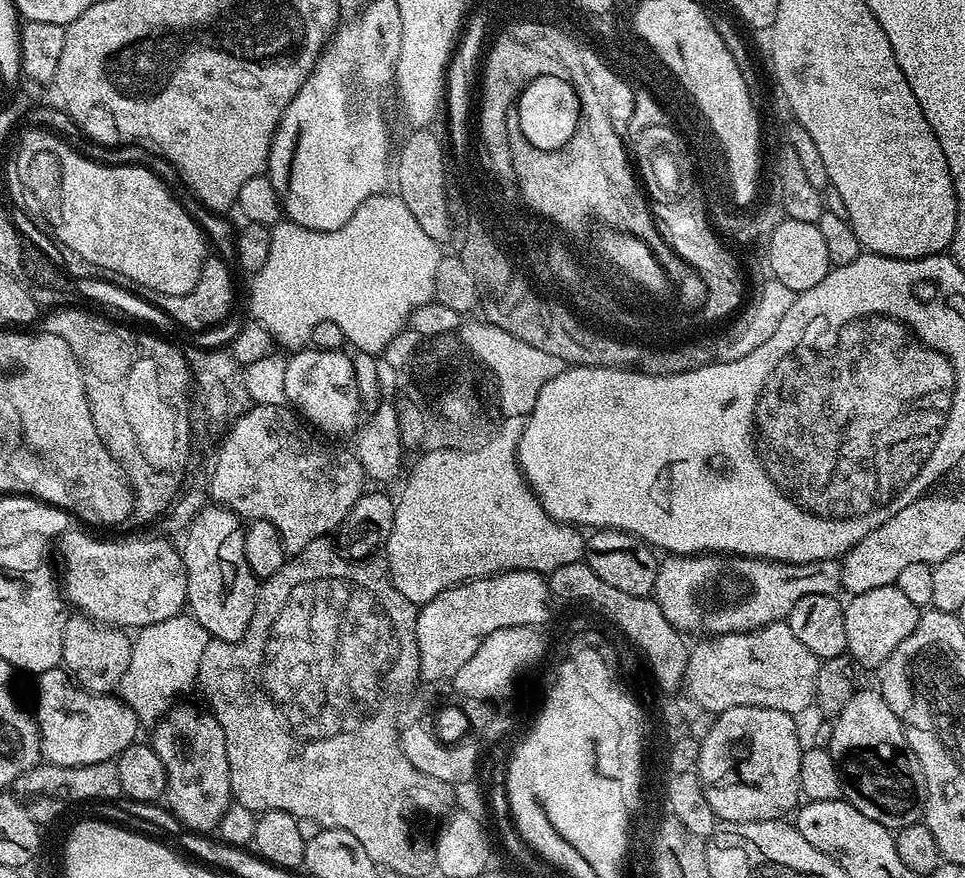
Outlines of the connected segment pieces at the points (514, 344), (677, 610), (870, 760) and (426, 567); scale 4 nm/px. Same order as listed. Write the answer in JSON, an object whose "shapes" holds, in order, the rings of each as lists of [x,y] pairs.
{"shapes":[[[[465,319],[459,325],[460,335],[465,339],[464,348],[475,355],[482,366],[493,373],[498,382],[498,394],[496,397],[499,411],[510,418],[526,418],[532,412],[538,394],[560,374],[564,374],[568,367],[566,360],[555,357],[539,348],[530,346],[522,339],[514,338],[512,334],[494,326],[488,321]]],[[[672,554],[659,561],[656,569],[656,605],[681,633],[700,632],[705,637],[728,636],[732,632],[755,632],[767,624],[783,621],[794,610],[798,598],[806,594],[836,596],[843,589],[841,561],[815,560],[805,564],[783,564],[777,560],[758,560],[755,556],[731,554]]],[[[906,734],[900,736],[900,748],[836,748],[834,762],[846,781],[842,788],[843,799],[853,804],[866,818],[874,818],[890,830],[899,830],[917,823],[924,815],[926,786],[922,766],[910,750]]],[[[504,440],[485,448],[465,450],[461,456],[427,456],[411,465],[412,473],[394,503],[394,530],[386,541],[386,571],[398,594],[406,594],[417,606],[429,604],[438,594],[455,584],[497,576],[500,572],[538,572],[550,574],[558,566],[579,564],[586,556],[586,536],[579,527],[552,519],[528,487],[516,459],[516,444]]]]}

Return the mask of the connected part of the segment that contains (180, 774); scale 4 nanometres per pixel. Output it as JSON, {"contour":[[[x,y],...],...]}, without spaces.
{"contour":[[[179,704],[169,708],[167,714],[151,729],[152,749],[158,754],[158,758],[162,758],[162,766],[166,770],[163,799],[168,811],[185,829],[201,834],[212,834],[219,829],[220,820],[233,803],[232,783],[226,762],[226,738],[211,711],[203,707],[195,708],[192,704]]]}

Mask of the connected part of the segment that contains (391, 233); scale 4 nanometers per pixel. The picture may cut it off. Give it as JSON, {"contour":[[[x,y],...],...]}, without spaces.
{"contour":[[[381,194],[366,198],[366,202],[362,202],[362,206],[358,206],[358,210],[354,210],[351,218],[338,230],[315,232],[291,222],[277,223],[271,229],[270,255],[266,257],[262,270],[258,270],[251,277],[252,289],[248,292],[248,308],[252,311],[252,314],[250,314],[251,319],[260,324],[277,345],[280,343],[282,347],[288,348],[287,350],[299,350],[311,341],[312,331],[314,326],[318,326],[318,322],[334,322],[342,329],[344,339],[349,345],[353,344],[360,352],[373,354],[378,348],[383,349],[389,345],[389,337],[392,336],[392,332],[396,331],[396,328],[409,327],[412,312],[417,308],[415,301],[427,300],[430,294],[433,293],[435,280],[431,278],[431,275],[441,269],[441,245],[434,243],[430,238],[430,234],[426,234],[426,230],[422,230],[422,226],[418,226],[418,221],[414,219],[414,214],[410,214],[410,210],[406,210],[406,206],[400,201],[399,195],[387,195]]]}

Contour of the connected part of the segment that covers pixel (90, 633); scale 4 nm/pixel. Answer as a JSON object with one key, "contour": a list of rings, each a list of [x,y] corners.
{"contour":[[[76,614],[73,617],[73,620],[71,617],[64,621],[63,667],[87,692],[115,693],[122,682],[122,674],[126,674],[126,666],[130,666],[133,637],[125,629],[98,624],[83,614]]]}

